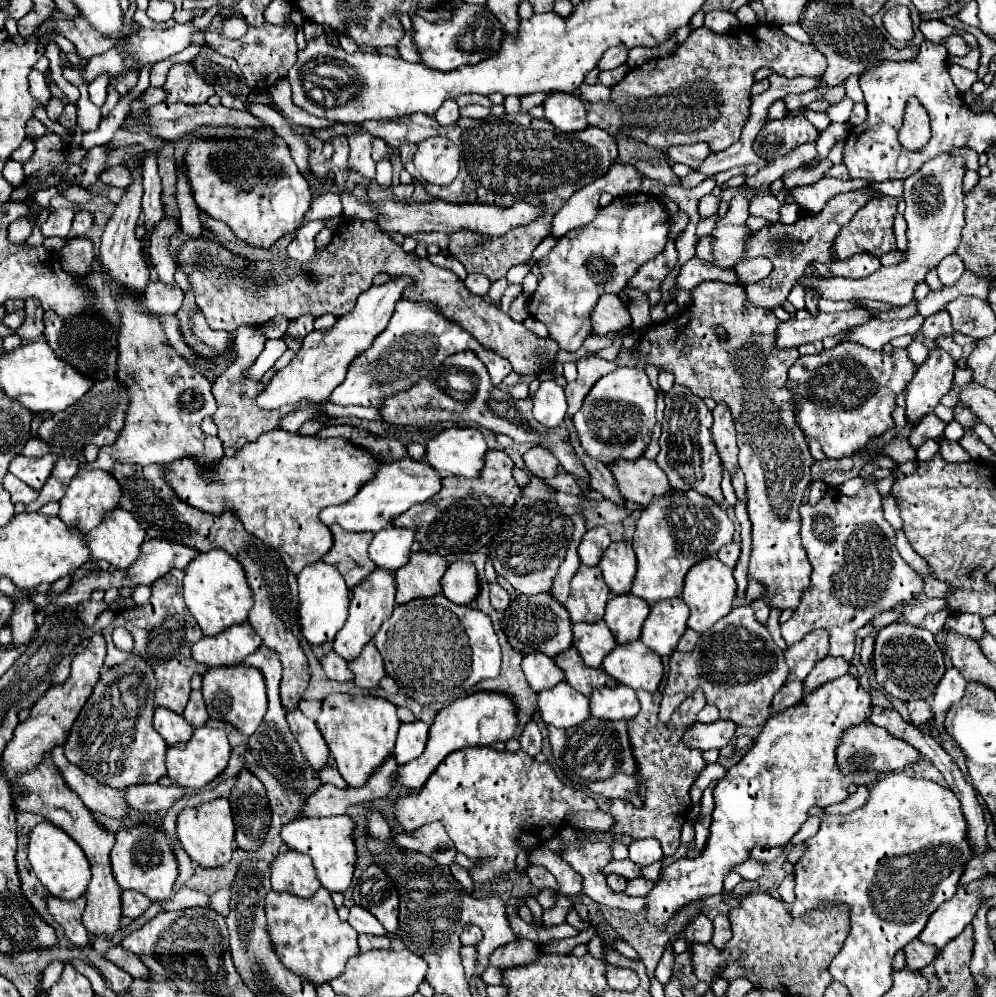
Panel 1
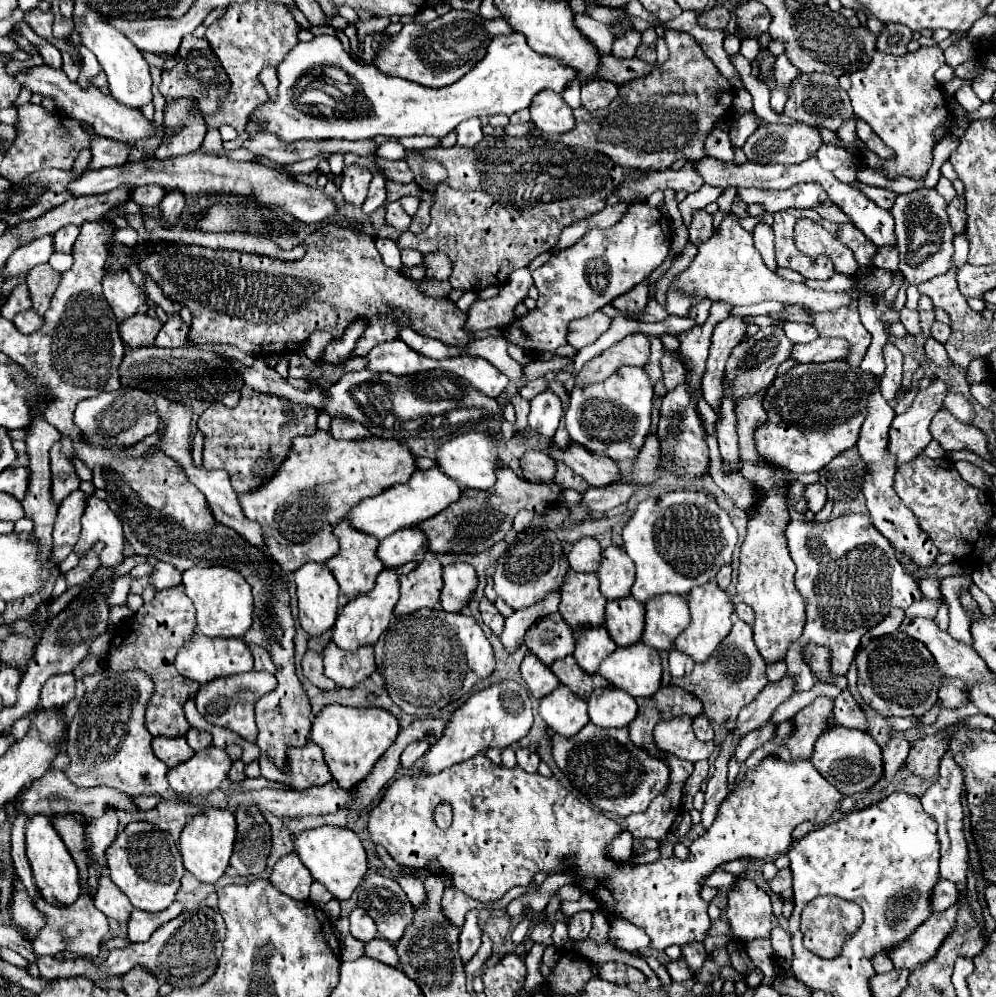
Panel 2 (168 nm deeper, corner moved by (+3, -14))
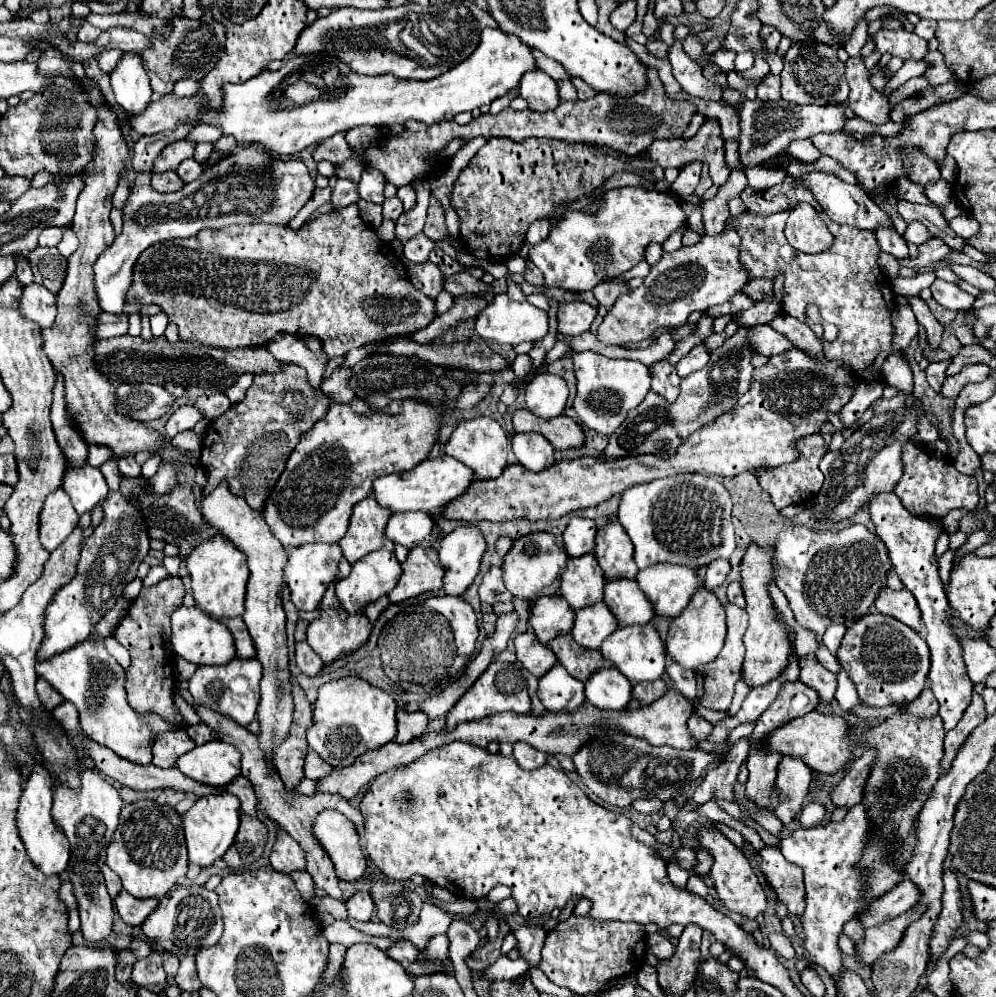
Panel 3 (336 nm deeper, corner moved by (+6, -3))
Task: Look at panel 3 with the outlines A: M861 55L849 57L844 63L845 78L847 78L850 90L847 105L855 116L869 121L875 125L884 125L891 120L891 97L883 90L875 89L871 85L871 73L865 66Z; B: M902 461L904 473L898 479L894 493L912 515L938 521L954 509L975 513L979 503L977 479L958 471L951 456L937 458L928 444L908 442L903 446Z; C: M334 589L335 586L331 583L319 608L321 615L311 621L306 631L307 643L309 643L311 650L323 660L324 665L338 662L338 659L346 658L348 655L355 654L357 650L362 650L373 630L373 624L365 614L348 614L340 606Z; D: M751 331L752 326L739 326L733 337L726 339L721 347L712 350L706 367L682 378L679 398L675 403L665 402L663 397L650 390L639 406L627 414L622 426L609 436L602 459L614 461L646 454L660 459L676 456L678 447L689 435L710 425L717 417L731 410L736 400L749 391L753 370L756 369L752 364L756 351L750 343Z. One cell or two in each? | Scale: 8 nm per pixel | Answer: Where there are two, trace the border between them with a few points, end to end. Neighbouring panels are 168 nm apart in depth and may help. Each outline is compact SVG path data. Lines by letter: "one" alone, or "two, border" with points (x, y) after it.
A: one
B: one
C: one
D: one

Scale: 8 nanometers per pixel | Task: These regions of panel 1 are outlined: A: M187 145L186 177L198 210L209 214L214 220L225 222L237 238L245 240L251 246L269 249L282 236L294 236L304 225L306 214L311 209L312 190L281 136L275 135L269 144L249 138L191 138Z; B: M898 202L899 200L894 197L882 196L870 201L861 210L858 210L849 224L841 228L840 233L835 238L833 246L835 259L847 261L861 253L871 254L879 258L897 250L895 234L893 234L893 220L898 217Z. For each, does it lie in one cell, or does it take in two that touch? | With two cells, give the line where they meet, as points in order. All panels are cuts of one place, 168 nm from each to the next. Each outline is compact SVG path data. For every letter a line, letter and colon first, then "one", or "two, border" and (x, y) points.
A: one
B: one

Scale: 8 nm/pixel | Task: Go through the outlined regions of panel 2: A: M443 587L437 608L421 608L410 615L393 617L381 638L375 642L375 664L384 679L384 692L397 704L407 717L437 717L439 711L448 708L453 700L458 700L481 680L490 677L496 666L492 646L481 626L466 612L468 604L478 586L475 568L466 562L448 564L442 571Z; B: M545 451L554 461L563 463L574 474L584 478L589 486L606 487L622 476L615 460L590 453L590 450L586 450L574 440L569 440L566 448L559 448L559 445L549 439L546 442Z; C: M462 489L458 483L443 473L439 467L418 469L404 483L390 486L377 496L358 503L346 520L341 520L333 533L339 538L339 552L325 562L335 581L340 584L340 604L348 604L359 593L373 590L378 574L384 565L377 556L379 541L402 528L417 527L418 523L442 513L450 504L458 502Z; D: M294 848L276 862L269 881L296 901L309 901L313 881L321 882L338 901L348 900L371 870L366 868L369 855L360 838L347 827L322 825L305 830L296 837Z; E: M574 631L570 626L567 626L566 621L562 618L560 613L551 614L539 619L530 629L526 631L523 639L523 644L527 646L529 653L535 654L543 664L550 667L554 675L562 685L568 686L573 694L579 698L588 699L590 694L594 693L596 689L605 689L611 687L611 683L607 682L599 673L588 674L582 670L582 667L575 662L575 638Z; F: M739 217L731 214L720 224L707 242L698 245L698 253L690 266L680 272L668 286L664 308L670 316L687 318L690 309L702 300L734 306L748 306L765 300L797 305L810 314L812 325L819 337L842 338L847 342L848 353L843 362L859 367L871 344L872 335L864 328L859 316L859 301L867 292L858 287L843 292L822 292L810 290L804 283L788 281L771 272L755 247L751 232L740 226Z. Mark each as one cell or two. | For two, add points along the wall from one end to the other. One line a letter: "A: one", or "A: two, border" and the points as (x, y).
A: two, border (439, 608), (450, 612), (465, 612)
B: one
C: two, border (346, 520), (363, 532), (369, 533), (378, 541)
D: two, border (294, 852), (304, 866), (313, 880)
E: two, border (572, 655), (568, 654), (561, 657), (548, 666)
F: two, border (845, 291), (849, 298), (849, 302), (846, 305), (825, 311), (805, 309)

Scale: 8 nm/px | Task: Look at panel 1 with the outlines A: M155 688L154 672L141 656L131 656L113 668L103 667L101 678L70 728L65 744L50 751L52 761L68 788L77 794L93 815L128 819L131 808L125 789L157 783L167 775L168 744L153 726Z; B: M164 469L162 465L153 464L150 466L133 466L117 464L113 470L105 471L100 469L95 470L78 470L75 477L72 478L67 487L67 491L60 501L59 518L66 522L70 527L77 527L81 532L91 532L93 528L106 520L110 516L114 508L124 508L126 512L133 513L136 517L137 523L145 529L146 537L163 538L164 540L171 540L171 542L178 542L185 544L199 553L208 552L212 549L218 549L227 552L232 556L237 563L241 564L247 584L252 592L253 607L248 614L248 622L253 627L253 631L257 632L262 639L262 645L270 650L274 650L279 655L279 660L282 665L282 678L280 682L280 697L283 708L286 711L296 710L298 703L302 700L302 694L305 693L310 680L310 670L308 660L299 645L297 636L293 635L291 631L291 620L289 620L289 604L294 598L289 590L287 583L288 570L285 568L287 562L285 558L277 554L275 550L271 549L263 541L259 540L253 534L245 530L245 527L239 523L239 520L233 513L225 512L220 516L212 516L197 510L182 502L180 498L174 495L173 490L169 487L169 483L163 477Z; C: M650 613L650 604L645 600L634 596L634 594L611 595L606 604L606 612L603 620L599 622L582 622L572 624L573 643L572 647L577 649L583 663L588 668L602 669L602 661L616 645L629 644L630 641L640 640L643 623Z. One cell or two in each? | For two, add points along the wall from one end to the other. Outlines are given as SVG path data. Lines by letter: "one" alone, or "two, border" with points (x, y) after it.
A: two, border (64, 745), (64, 755), (72, 763), (87, 774), (95, 776), (102, 783), (124, 791)
B: two, border (110, 471), (120, 486), (120, 506)
C: two, border (603, 619), (610, 632), (616, 644)

